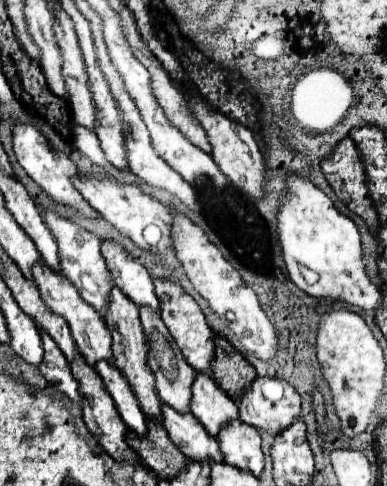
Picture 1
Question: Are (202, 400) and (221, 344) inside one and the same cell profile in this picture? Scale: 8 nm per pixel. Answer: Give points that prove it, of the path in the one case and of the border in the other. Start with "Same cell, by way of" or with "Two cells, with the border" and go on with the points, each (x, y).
Two cells, with the border (209, 370), (217, 384), (229, 396), (237, 400)

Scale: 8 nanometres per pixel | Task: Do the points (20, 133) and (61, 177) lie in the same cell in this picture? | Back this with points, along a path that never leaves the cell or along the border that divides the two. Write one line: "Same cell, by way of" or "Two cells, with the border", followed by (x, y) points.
Same cell, by way of (42, 153)

